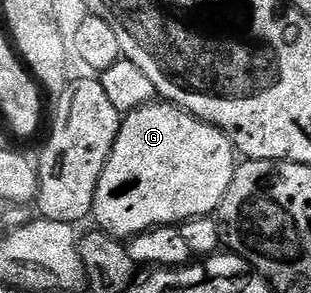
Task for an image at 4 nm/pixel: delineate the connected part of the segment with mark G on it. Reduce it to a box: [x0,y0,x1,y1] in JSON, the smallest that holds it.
[91,100,237,240]

